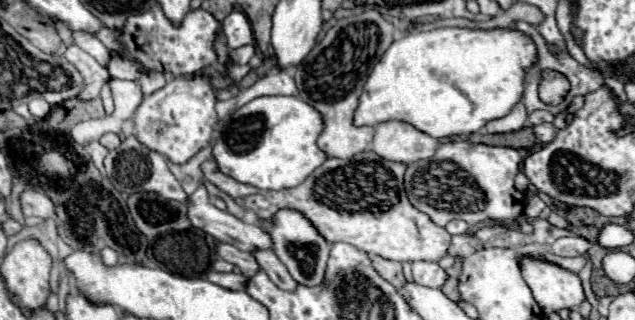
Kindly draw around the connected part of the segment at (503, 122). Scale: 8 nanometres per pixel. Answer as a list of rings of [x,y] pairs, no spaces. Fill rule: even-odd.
[[[518,102],[518,104],[512,108],[512,112],[510,112],[508,116],[498,118],[498,120],[490,120],[490,122],[484,126],[484,130],[486,130],[488,134],[498,134],[498,132],[514,132],[514,130],[524,128],[526,120],[528,120],[528,112],[526,112],[524,104],[522,104],[522,102]]]

